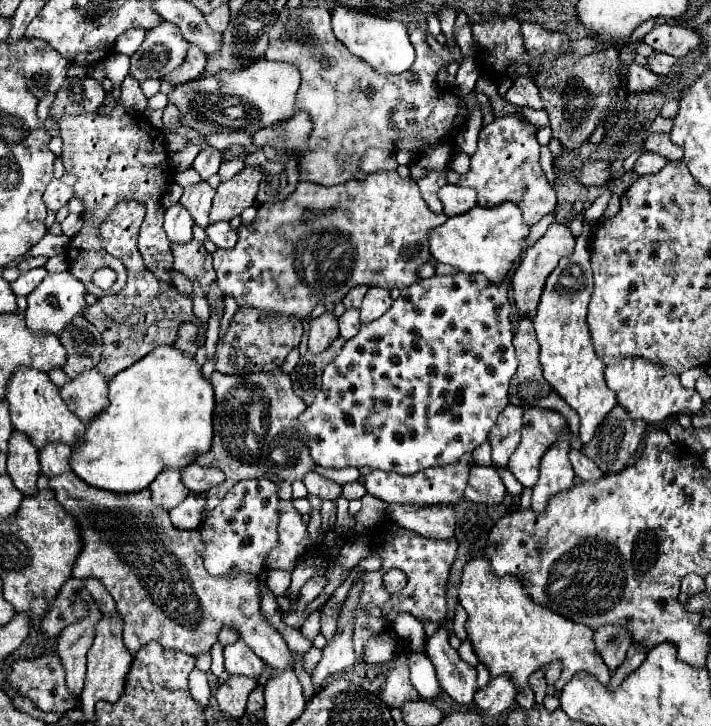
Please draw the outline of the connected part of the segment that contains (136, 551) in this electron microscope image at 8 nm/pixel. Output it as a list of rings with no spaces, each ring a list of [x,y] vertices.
[[[48,444],[48,448],[42,448],[40,450],[42,474],[50,480],[50,486],[56,492],[56,500],[64,506],[64,510],[68,510],[68,514],[76,518],[80,526],[84,548],[74,564],[74,578],[96,578],[112,594],[116,610],[124,620],[124,644],[130,650],[130,654],[136,654],[140,646],[148,644],[150,640],[156,640],[164,648],[198,656],[202,652],[208,652],[216,642],[218,632],[224,626],[228,626],[238,630],[240,640],[244,640],[246,646],[272,668],[270,678],[274,678],[286,668],[294,668],[296,660],[292,650],[288,648],[282,634],[268,622],[268,618],[260,610],[258,578],[254,574],[246,572],[232,572],[224,576],[208,574],[202,560],[204,542],[200,530],[174,528],[168,512],[152,504],[148,490],[134,494],[116,494],[86,484],[70,468],[70,454],[72,448],[68,448],[66,444]]]

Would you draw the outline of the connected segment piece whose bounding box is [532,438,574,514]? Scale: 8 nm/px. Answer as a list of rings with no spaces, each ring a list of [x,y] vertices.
[[[560,438],[542,458],[540,478],[534,486],[532,494],[532,510],[544,512],[548,500],[560,492],[566,492],[574,486],[574,470],[568,460],[568,442]]]

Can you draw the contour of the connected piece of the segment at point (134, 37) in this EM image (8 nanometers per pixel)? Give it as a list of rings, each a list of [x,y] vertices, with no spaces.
[[[128,30],[126,34],[120,34],[118,40],[114,42],[114,52],[130,56],[140,48],[142,42],[144,42],[144,30]]]

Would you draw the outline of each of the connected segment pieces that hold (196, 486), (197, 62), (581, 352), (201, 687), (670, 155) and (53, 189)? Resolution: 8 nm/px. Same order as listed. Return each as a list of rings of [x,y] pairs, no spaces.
[[[190,464],[182,468],[182,482],[190,492],[204,494],[212,486],[218,486],[224,480],[224,472],[220,468],[202,468],[198,464]]]
[[[190,46],[184,62],[176,68],[176,72],[170,72],[168,76],[164,76],[164,80],[170,82],[172,86],[190,82],[190,80],[194,80],[194,78],[200,76],[200,72],[204,70],[204,64],[206,64],[206,54],[200,52],[200,48]]]
[[[584,222],[584,234],[576,240],[572,256],[562,258],[558,268],[550,274],[538,312],[534,318],[536,340],[540,344],[540,362],[544,378],[580,416],[580,440],[590,442],[598,424],[616,406],[616,394],[604,382],[604,364],[596,356],[586,324],[588,302],[592,294],[592,270],[590,270],[590,222]]]
[[[194,668],[194,670],[190,672],[190,684],[188,684],[188,688],[190,688],[192,698],[194,698],[198,704],[208,706],[210,686],[208,686],[208,678],[206,678],[204,672],[200,672],[198,668]]]
[[[652,134],[652,136],[646,140],[644,148],[646,148],[648,152],[654,152],[654,154],[658,154],[658,156],[664,156],[668,162],[680,162],[680,160],[682,160],[682,150],[676,148],[666,134]]]
[[[52,180],[48,186],[46,186],[46,192],[44,192],[44,204],[48,206],[48,210],[54,210],[58,212],[64,204],[68,204],[68,200],[72,198],[72,188],[62,184],[60,180]]]

